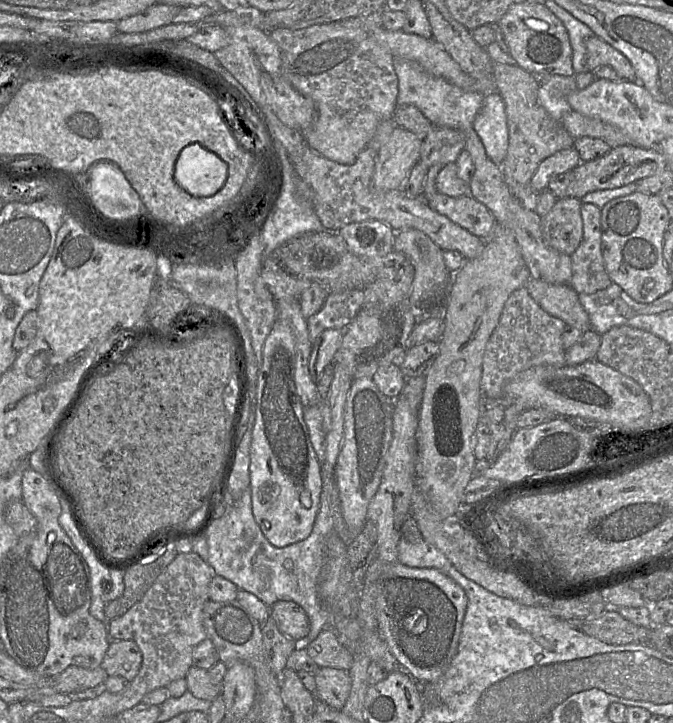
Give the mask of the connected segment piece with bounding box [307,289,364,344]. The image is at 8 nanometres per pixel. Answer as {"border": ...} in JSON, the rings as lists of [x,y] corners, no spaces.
{"border":[[[352,289],[328,294],[321,309],[308,320],[311,344],[326,329],[345,329],[363,307],[364,289]]]}

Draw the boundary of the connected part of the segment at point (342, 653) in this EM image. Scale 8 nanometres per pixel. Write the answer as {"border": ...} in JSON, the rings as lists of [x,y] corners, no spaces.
{"border":[[[331,627],[324,628],[305,649],[319,667],[337,668],[347,672],[352,667],[351,651]]]}

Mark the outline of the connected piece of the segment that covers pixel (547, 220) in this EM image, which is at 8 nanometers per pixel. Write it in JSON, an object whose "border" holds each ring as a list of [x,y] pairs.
{"border":[[[559,198],[547,215],[542,217],[542,234],[553,249],[572,255],[583,238],[581,199]]]}

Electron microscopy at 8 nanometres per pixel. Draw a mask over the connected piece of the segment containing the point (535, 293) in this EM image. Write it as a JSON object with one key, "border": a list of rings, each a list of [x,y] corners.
{"border":[[[531,278],[525,285],[535,302],[550,315],[581,331],[592,330],[579,294],[568,284],[559,285]]]}

